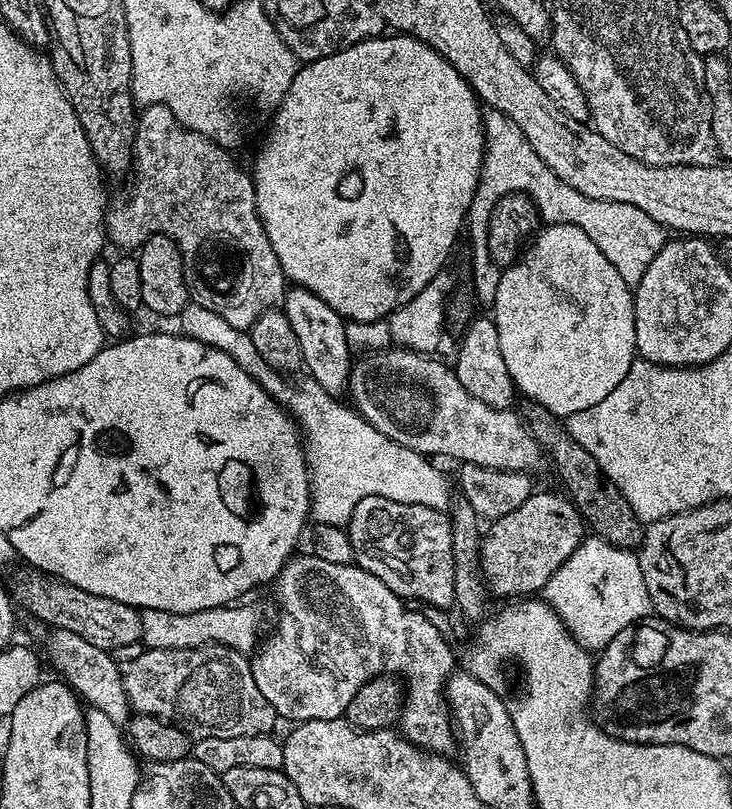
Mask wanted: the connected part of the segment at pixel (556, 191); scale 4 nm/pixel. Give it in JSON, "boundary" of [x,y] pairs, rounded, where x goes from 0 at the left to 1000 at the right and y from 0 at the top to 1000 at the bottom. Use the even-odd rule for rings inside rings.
{"boundary":[[[671,136],[661,138],[661,171],[661,203],[656,208],[656,224],[650,231],[648,250],[642,250],[642,260],[637,268],[637,297],[639,292],[639,299],[645,304],[648,335],[661,336],[669,331],[667,268],[672,266],[672,256],[697,237],[714,237],[732,251],[736,271],[745,278],[777,277],[790,279],[790,284],[801,284],[801,289],[806,289],[806,299],[811,299],[817,304],[817,309],[822,309],[822,314],[828,314],[828,319],[833,319],[833,329],[839,329],[839,334],[844,334],[844,339],[850,339],[850,349],[855,349],[861,354],[877,349],[877,339],[883,339],[883,329],[888,329],[888,324],[893,324],[893,314],[899,314],[899,309],[904,309],[904,304],[910,299],[910,284],[903,277],[893,274],[893,269],[888,269],[888,265],[872,260],[872,255],[861,255],[855,250],[828,250],[817,245],[801,245],[801,240],[790,240],[790,235],[784,235],[784,230],[768,225],[768,220],[762,220],[762,215],[757,215],[757,210],[751,210],[751,205],[746,205],[746,200],[740,200],[740,195],[735,195],[735,190],[730,190],[730,180],[724,180],[724,176],[719,176],[719,166],[713,166],[709,156],[697,151],[697,146],[691,146],[691,141]]]}

